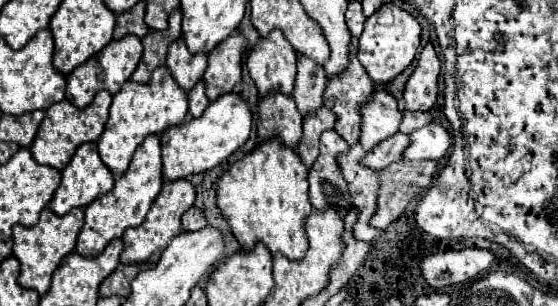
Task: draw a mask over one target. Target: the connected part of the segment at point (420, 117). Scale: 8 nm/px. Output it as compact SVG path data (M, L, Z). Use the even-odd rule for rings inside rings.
M403 111L403 123L401 123L401 133L409 135L413 133L415 129L423 127L423 125L429 125L433 121L433 115L431 113L413 113L413 111Z

